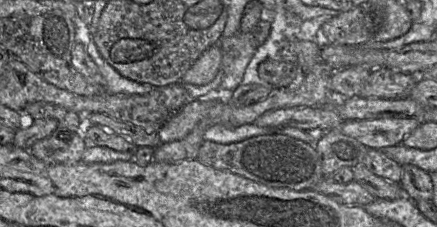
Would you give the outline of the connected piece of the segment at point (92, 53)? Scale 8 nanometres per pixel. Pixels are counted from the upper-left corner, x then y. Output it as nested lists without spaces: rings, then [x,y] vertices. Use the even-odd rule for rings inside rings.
[[[94,37],[91,38],[87,48],[87,54],[90,56],[92,61],[98,67],[101,75],[105,79],[105,89],[110,94],[135,94],[145,95],[157,87],[142,84],[136,81],[130,80],[121,76],[111,65],[109,65],[100,55],[95,42]]]

